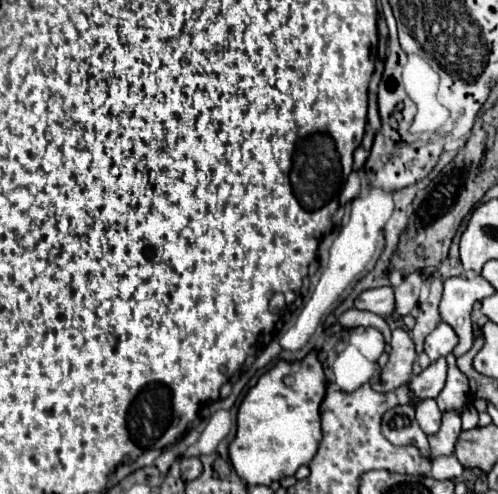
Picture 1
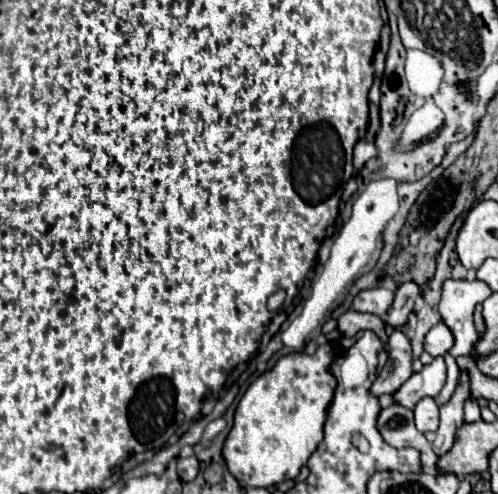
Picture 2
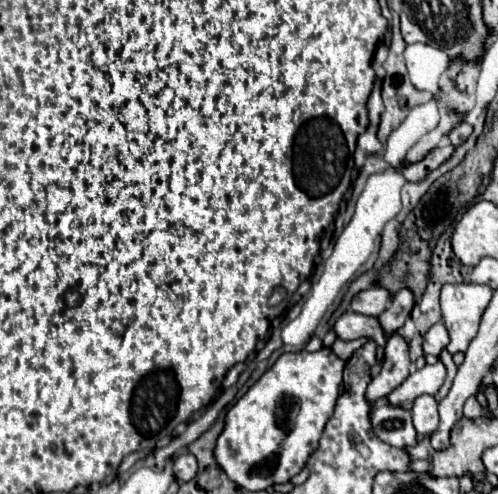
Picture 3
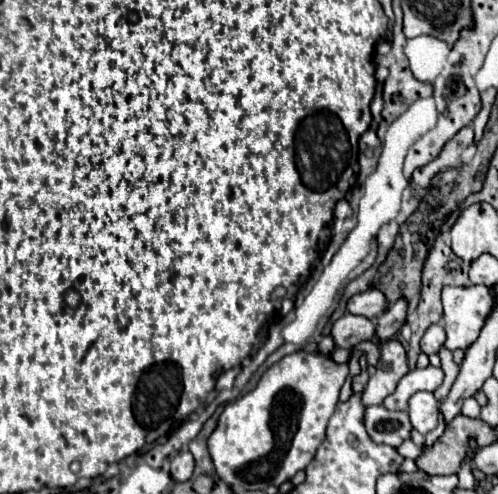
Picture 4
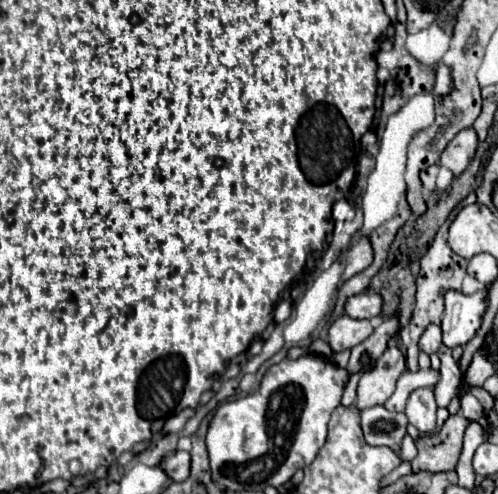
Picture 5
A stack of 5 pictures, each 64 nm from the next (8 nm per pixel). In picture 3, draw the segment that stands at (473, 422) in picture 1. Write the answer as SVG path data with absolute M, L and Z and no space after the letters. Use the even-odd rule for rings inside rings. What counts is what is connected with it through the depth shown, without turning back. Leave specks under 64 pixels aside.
M474 396L466 400L466 404L464 404L464 416L466 418L480 418L482 416L482 406L478 404L478 400Z

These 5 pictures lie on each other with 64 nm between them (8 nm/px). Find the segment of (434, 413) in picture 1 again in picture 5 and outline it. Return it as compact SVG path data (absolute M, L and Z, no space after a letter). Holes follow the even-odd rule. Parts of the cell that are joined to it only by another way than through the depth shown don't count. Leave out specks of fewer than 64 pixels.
M418 388L408 398L408 406L406 406L408 422L414 424L422 434L434 432L434 428L436 428L436 408L438 406L434 402L432 388Z

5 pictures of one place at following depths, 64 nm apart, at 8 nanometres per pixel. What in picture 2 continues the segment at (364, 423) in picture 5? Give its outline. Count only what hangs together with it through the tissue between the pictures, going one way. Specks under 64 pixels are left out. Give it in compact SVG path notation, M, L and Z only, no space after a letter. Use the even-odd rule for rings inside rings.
M392 404L390 408L380 410L378 432L394 448L406 448L406 446L416 448L422 454L420 456L422 470L426 474L434 474L436 472L438 456L432 452L432 448L430 448L428 440L424 438L424 434L416 430L412 410L404 408L400 404Z

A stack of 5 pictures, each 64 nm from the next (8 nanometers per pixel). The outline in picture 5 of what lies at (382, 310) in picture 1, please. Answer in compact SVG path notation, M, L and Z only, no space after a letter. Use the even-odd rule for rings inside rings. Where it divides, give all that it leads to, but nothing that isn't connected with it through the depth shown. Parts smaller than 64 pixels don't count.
M362 292L356 296L350 296L344 304L344 312L350 318L358 318L358 320L370 320L374 316L380 316L382 310L382 298L376 292Z

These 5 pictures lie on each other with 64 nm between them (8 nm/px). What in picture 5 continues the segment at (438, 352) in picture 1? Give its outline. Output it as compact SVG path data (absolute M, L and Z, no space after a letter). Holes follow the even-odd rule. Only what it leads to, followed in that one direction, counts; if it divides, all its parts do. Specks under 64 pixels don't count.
M430 324L430 326L424 330L424 334L420 336L418 346L420 346L422 352L432 354L432 352L436 352L436 350L440 348L440 344L442 344L442 330L440 330L440 326Z

